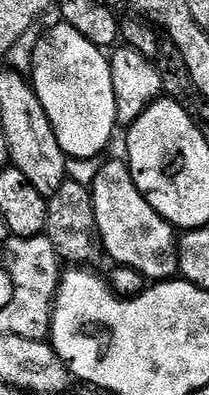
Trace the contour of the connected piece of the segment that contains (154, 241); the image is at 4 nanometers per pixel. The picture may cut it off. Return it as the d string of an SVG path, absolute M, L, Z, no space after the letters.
M121 158L103 162L90 188L105 254L122 264L119 266L140 273L147 280L159 283L173 278L179 270L175 228L150 207L135 185L128 163Z

